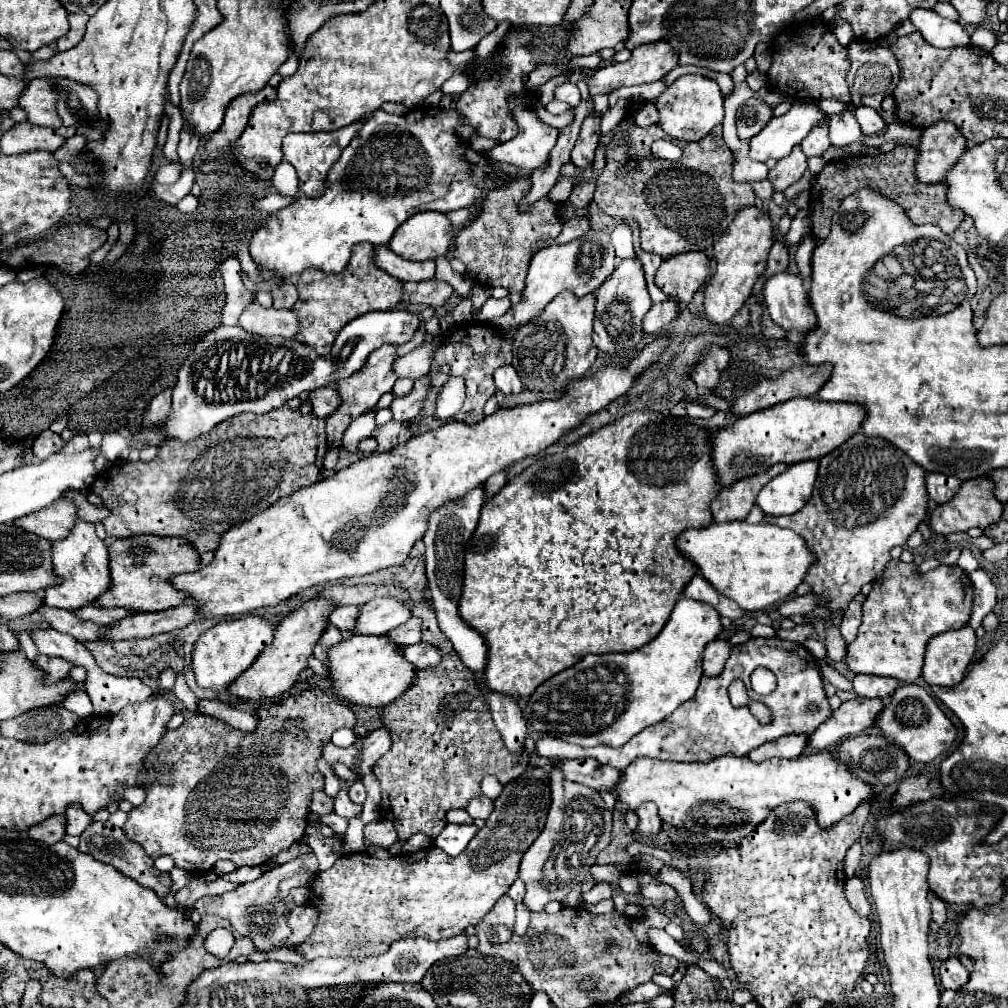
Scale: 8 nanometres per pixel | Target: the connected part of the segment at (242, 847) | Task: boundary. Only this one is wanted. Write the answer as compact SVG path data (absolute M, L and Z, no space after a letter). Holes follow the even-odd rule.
M304 691L302 695L298 695L298 697L288 697L288 699L282 699L274 709L268 709L268 711L264 711L264 709L260 709L258 711L258 733L254 733L254 735L248 735L248 733L242 733L242 731L238 731L238 729L232 729L230 725L226 725L226 723L222 723L222 721L218 721L218 719L214 719L214 717L208 717L208 715L192 715L192 717L186 717L186 721L178 727L178 729L168 730L168 733L158 741L158 745L146 755L146 771L154 771L154 773L148 773L150 775L150 779L148 779L148 783L144 785L144 789L146 789L146 801L140 805L140 807L134 807L130 813L128 813L128 821L126 821L126 825L122 827L124 829L124 833L126 833L126 837L130 839L130 841L136 841L138 845L142 845L144 847L144 851L152 857L152 859L158 859L160 855L170 855L172 859L174 859L174 865L176 867L180 867L180 869L184 869L184 871L194 871L194 875L202 875L202 873L208 873L212 867L214 867L214 863L216 861L220 861L220 859L228 859L228 861L232 861L236 867L244 867L244 865L264 865L264 863L268 863L270 859L274 859L282 849L288 849L292 843L296 843L296 841L300 841L302 839L302 835L304 835L304 829L306 829L306 825L308 825L308 801L310 801L310 795L314 793L314 791L318 791L318 789L324 789L324 777L318 773L318 769L316 769L316 759L320 757L320 753L322 753L322 745L326 743L326 741L330 741L330 737L332 737L332 733L336 731L336 729L342 729L342 727L354 727L354 723L356 723L356 715L354 715L354 711L348 707L348 705L344 705L340 699L336 699L334 695L330 695L328 691ZM288 717L300 717L302 721L304 721L304 725L298 729L298 727L294 727L294 725L288 725L288 723L280 723L280 721L284 721L284 719L288 719ZM300 731L306 731L308 733L308 743L298 743L296 739L294 739L294 735L296 733L300 733ZM226 759L236 759L236 771L230 767L230 765L226 765Z

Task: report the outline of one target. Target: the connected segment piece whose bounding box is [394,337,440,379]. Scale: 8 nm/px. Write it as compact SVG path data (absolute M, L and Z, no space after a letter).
M436 337L432 343L424 343L416 347L412 353L400 357L394 361L394 373L398 377L410 377L410 379L420 379L430 371L430 355L434 353L434 343L440 339Z

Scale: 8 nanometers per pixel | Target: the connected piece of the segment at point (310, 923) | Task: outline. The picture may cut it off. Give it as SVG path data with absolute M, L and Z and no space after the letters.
M310 905L292 907L292 909L286 913L286 923L290 925L292 935L290 935L284 943L280 943L280 947L300 945L302 941L306 941L308 935L310 935L310 931L314 929L316 919L318 919L318 911L314 911L314 907L310 907Z

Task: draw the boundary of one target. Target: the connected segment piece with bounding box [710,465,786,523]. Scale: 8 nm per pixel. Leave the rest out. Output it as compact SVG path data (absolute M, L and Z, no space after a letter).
M774 465L770 467L766 473L754 475L754 477L746 477L726 489L722 489L716 499L712 501L710 509L712 509L712 517L716 523L722 521L738 521L738 519L746 519L752 505L756 503L756 497L760 493L760 489L774 479L778 473L782 473L786 469L786 465Z

